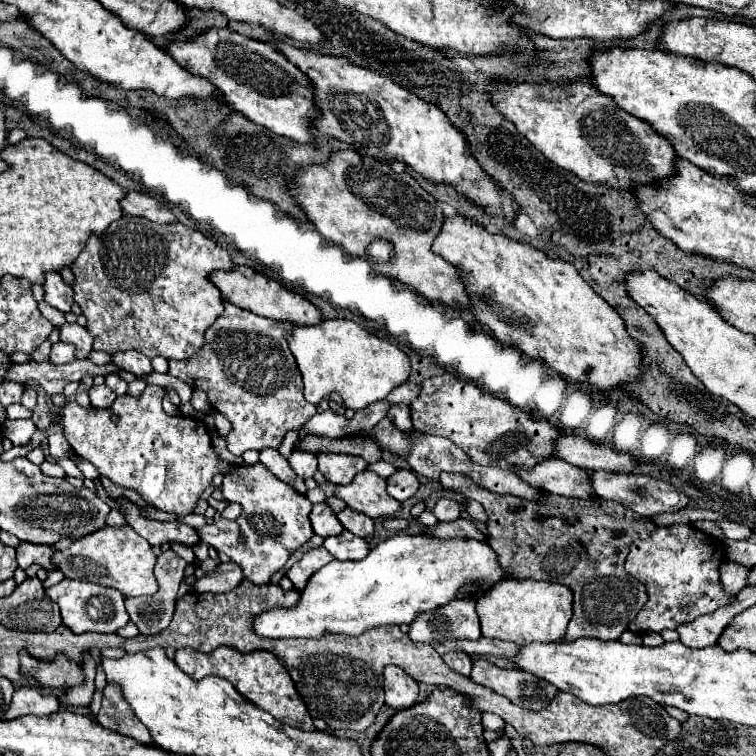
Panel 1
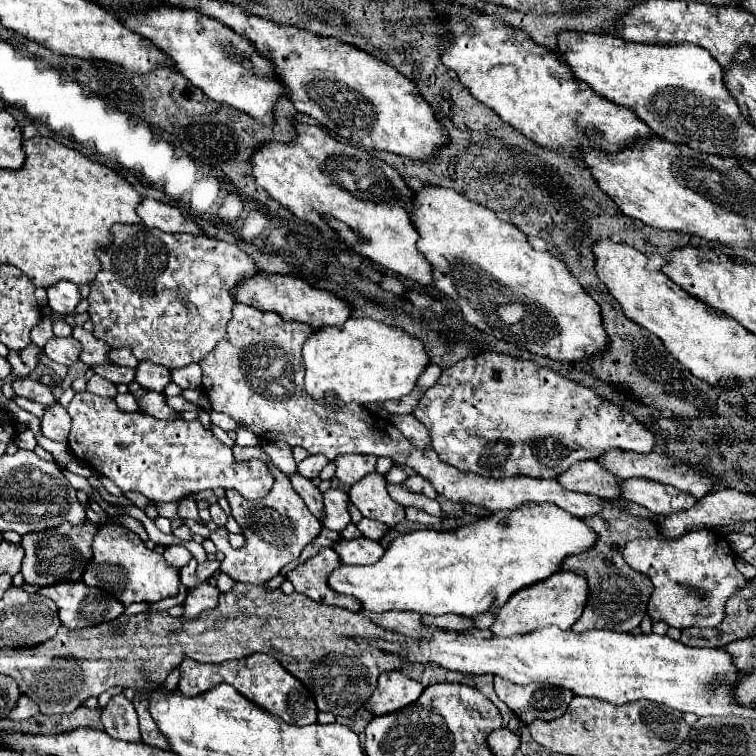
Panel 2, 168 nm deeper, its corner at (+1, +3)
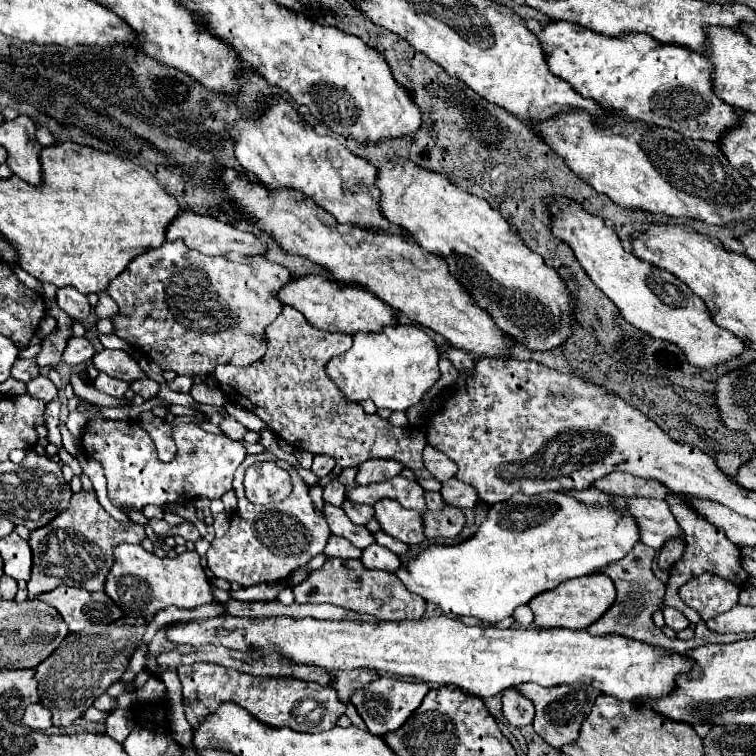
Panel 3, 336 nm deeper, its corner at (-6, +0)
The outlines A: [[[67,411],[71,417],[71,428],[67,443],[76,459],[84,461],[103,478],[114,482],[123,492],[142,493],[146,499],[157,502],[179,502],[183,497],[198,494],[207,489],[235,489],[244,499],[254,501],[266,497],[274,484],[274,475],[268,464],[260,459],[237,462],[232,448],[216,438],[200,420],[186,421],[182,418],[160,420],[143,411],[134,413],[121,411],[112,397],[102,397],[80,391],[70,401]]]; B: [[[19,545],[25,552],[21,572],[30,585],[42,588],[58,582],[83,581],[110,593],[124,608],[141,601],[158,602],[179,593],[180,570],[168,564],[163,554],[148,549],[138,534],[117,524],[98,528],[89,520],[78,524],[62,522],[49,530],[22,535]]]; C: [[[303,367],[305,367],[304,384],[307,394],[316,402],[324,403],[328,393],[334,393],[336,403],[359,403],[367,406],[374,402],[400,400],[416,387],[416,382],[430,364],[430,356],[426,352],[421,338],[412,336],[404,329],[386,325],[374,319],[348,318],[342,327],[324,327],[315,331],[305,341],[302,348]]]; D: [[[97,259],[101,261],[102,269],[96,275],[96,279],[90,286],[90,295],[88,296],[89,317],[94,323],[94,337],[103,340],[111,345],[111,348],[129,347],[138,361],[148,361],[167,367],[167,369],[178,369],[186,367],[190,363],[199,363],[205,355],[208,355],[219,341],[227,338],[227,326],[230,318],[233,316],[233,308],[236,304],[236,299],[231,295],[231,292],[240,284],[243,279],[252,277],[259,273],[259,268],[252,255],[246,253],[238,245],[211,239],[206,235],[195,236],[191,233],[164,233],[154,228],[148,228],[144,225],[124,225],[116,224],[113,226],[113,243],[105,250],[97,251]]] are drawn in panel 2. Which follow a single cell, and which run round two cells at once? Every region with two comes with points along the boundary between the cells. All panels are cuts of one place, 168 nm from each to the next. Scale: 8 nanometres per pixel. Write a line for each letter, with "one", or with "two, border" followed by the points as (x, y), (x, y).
A: one
B: two, border (99, 528), (90, 547), (92, 557), (82, 571), (81, 580)
C: one
D: one

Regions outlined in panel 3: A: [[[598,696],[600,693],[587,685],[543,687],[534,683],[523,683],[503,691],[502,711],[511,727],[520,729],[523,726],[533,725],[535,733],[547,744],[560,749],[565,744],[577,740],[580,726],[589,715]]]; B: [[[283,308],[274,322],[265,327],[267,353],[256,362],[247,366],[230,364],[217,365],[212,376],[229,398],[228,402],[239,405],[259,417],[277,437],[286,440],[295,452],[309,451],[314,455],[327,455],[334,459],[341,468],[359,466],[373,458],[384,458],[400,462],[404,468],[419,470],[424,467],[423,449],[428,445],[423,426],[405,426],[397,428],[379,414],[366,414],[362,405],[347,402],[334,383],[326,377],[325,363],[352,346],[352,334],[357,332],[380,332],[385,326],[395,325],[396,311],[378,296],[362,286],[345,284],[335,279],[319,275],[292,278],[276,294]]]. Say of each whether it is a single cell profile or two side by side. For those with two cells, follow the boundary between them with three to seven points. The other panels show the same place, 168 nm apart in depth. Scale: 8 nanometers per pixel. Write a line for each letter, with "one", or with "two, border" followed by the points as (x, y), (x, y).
A: two, border (515, 687), (514, 689), (532, 704), (534, 710), (532, 724)
B: two, border (283, 305), (291, 305), (300, 311), (312, 325), (320, 329), (351, 335)

